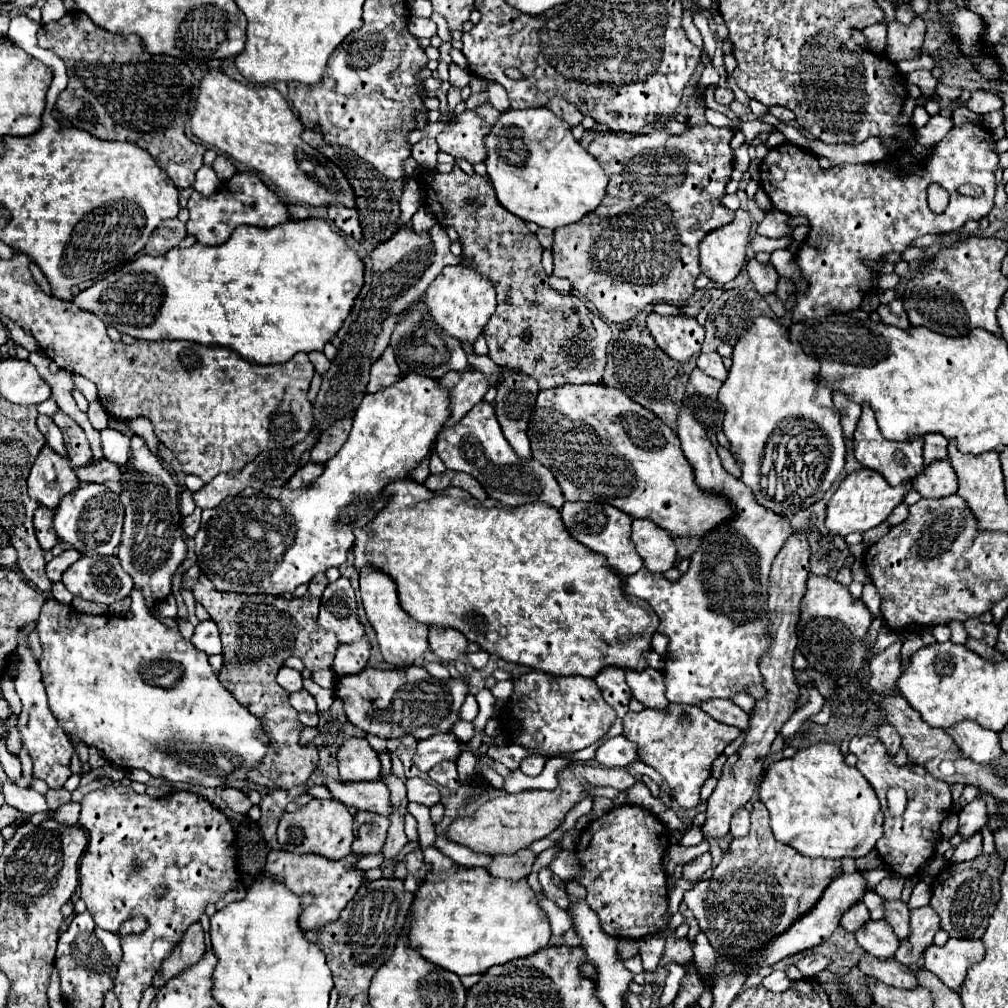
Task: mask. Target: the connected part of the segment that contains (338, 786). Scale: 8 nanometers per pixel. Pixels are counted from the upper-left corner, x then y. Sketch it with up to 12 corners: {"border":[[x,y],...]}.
{"border":[[327,780],[333,798],[357,810],[391,816],[383,782]]}

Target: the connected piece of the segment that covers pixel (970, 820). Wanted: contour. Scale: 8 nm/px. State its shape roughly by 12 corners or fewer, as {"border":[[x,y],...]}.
{"border":[[977,796],[959,812],[959,834],[969,838],[987,822]]}

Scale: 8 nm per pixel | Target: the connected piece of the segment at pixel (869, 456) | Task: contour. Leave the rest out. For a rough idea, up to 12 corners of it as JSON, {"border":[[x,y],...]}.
{"border":[[863,406],[853,446],[889,486],[923,470],[923,440],[887,440]]}

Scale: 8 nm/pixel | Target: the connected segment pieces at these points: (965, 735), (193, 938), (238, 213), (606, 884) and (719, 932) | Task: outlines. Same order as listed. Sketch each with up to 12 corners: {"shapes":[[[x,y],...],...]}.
{"shapes":[[[965,720],[947,732],[965,758],[1005,756],[999,734]],[[201,924],[189,926],[153,978],[159,990],[205,954]],[[253,174],[211,198],[193,192],[187,232],[223,244],[241,224],[289,220],[285,202]],[[619,806],[581,832],[605,932],[663,932],[669,830]],[[765,804],[683,904],[743,956],[841,874],[777,842]]]}

